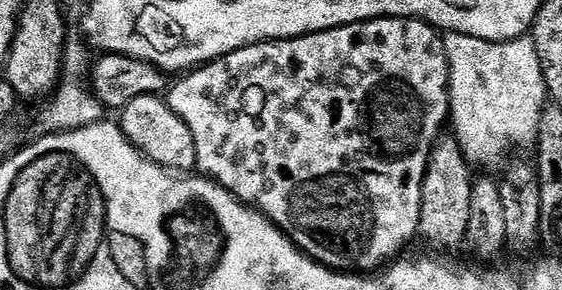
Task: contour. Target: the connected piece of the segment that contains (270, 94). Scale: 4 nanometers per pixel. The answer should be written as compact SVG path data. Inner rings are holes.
M378 16L371 20L358 20L355 24L339 24L325 32L292 36L289 40L266 40L260 44L249 44L246 48L236 48L218 60L211 60L208 64L192 69L178 80L181 81L174 88L172 85L168 89L167 99L175 114L179 114L183 122L187 122L191 138L195 138L196 171L216 180L245 203L253 205L318 263L334 270L377 270L396 257L400 253L397 251L413 235L418 235L421 226L423 178L429 161L429 151L444 129L441 127L444 124L446 127L450 119L449 59L445 56L442 33L432 24L420 18Z

